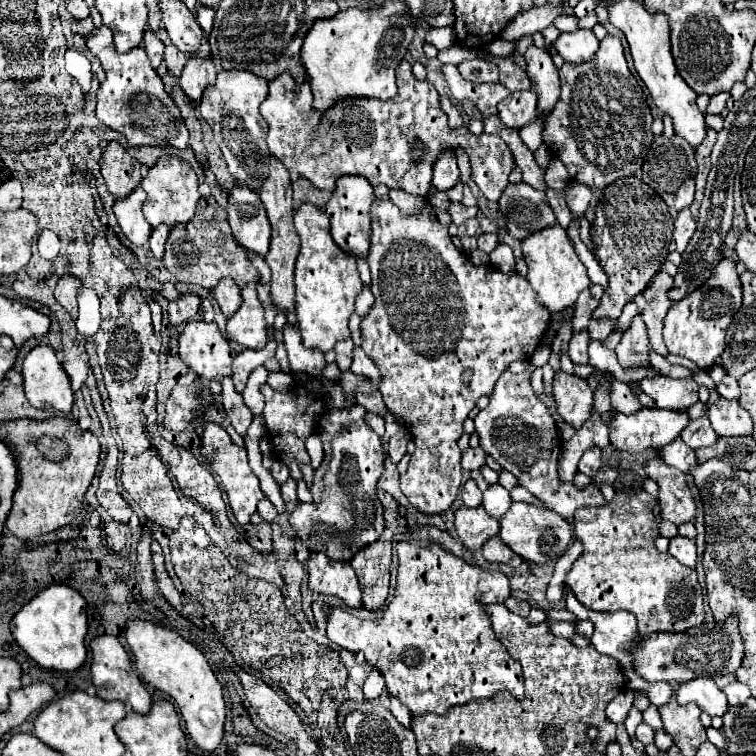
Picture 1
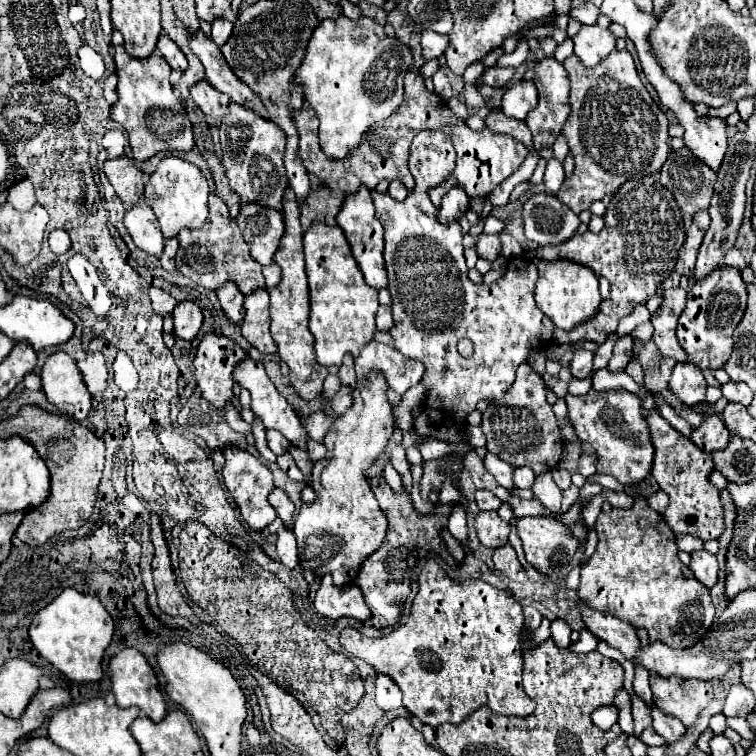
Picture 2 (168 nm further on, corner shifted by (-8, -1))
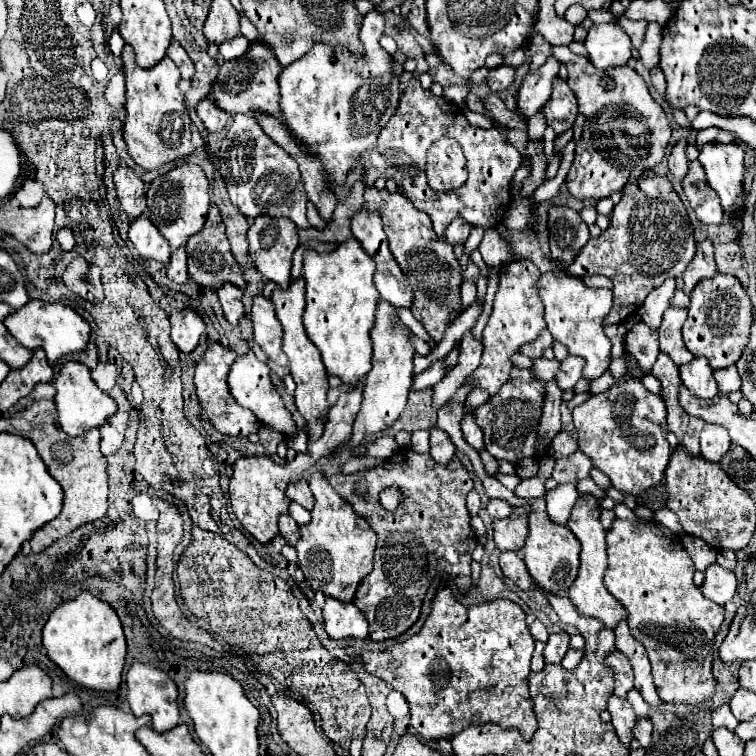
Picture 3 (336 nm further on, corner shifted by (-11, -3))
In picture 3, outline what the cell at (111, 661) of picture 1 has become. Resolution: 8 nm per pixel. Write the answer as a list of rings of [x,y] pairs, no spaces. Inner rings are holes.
[[[134,662],[126,674],[126,686],[128,686],[128,704],[136,716],[150,714],[152,716],[152,728],[156,732],[166,732],[172,730],[178,724],[180,718],[180,708],[178,708],[178,688],[174,680],[162,672],[160,668]]]

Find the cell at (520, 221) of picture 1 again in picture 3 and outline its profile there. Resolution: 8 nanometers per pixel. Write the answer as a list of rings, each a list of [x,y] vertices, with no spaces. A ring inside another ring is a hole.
[[[566,206],[550,208],[548,230],[550,230],[552,258],[564,264],[572,262],[572,258],[576,258],[576,254],[590,240],[588,226],[582,222],[580,214]]]

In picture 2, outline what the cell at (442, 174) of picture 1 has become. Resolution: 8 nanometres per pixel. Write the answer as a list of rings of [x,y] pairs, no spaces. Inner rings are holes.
[[[453,186],[441,202],[441,212],[439,212],[439,220],[443,224],[459,220],[463,216],[463,212],[469,208],[469,196],[465,194],[465,190],[461,186]]]

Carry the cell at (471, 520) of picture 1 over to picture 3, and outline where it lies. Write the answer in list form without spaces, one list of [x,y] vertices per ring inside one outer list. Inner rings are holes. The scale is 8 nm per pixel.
[[[520,514],[518,518],[502,518],[494,520],[494,542],[504,550],[520,550],[528,536],[528,514]]]

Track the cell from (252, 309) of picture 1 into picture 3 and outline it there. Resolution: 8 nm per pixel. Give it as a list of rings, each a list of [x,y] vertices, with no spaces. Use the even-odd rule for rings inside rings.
[[[258,294],[252,302],[252,322],[254,322],[254,340],[260,344],[260,348],[266,352],[266,356],[280,364],[288,366],[288,358],[282,350],[282,326],[276,318],[274,306],[270,300],[266,300],[262,294]]]

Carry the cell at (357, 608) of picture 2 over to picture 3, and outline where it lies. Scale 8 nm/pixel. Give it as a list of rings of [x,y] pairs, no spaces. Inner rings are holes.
[[[326,598],[324,630],[332,640],[342,638],[368,638],[368,622],[354,604],[344,604],[334,598]]]

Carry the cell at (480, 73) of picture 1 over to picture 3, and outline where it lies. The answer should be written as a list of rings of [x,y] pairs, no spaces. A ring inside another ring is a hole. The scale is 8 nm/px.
[[[498,66],[498,68],[492,68],[488,72],[488,78],[486,78],[486,84],[490,86],[492,92],[500,92],[500,90],[506,90],[510,84],[514,82],[514,68],[512,66]]]

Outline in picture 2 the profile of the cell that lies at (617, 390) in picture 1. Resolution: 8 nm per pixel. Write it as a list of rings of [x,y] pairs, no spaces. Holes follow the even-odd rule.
[[[657,410],[647,412],[645,420],[649,424],[651,442],[655,448],[651,474],[657,480],[659,488],[669,496],[669,506],[663,514],[667,524],[671,526],[675,536],[693,534],[701,540],[719,538],[723,532],[723,508],[719,490],[709,484],[709,474],[713,470],[711,456],[707,452],[701,452],[689,438],[679,434],[665,418],[661,418]]]

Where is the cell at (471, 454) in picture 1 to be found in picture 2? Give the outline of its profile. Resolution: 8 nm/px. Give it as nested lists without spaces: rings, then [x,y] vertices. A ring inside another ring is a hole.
[[[487,452],[485,460],[483,460],[483,466],[489,474],[495,476],[495,480],[503,486],[503,488],[513,488],[513,466],[511,464],[505,464],[503,460],[497,460],[497,456],[493,456],[491,452]]]

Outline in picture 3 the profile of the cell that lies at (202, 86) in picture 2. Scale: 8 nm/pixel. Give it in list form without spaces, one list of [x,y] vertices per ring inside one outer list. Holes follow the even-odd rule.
[[[210,98],[202,100],[202,102],[196,106],[196,114],[200,116],[200,120],[202,120],[202,124],[206,126],[208,132],[220,132],[220,130],[224,130],[224,126],[226,126],[228,120],[230,120],[230,116],[224,114]]]

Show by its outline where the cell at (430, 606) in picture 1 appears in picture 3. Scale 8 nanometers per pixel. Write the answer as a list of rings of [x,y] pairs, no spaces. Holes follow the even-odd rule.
[[[446,582],[440,584],[436,598],[432,602],[432,612],[420,634],[412,636],[408,642],[402,644],[392,642],[390,648],[384,652],[364,650],[362,660],[366,670],[382,678],[394,690],[402,692],[402,696],[410,704],[412,726],[426,740],[452,738],[452,734],[458,734],[470,724],[492,722],[504,730],[516,728],[522,734],[522,738],[528,742],[538,728],[534,716],[534,704],[528,692],[530,660],[536,640],[528,630],[524,610],[510,600],[492,600],[472,608],[466,608],[462,604],[456,604],[456,600],[452,600],[448,604],[444,602],[444,608],[440,608],[440,598],[442,600],[454,598]]]

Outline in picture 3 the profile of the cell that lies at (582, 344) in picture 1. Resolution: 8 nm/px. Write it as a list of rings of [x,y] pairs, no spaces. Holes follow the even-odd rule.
[[[568,356],[566,360],[562,360],[560,364],[560,370],[556,372],[554,380],[556,384],[562,388],[562,390],[572,390],[574,384],[582,378],[582,368],[584,368],[584,362],[576,356]]]

